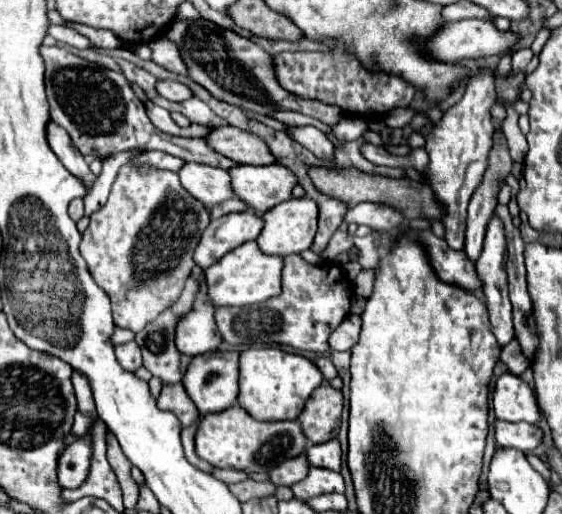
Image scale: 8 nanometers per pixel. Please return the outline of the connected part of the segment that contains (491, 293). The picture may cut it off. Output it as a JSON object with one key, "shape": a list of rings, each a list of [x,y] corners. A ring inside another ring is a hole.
{"shape":[[[493,215],[493,219],[489,221],[487,227],[487,235],[485,235],[485,245],[481,251],[481,257],[477,259],[477,273],[483,281],[483,293],[487,297],[487,307],[489,307],[489,323],[493,329],[493,335],[497,337],[499,345],[507,345],[513,337],[513,319],[511,319],[511,301],[507,295],[507,273],[505,273],[505,233],[503,233],[503,225],[501,221]]]}

